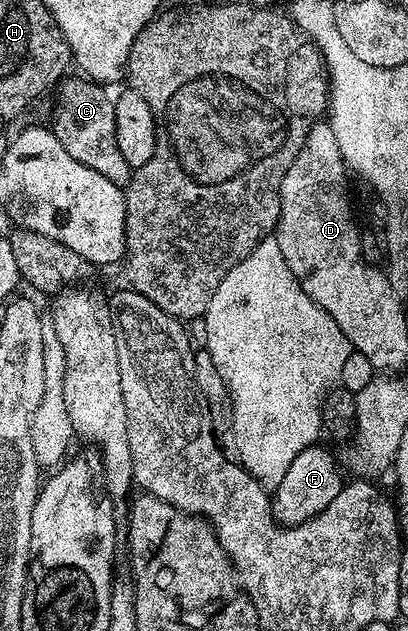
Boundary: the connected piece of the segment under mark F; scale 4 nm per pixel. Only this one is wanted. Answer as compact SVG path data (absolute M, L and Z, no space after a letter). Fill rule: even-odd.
M316 442L301 450L301 454L293 458L285 478L281 478L279 485L270 493L273 518L285 528L309 522L309 518L321 514L321 510L325 510L325 506L329 506L329 502L341 494L345 477L339 473L339 464L335 461L334 454L321 445L322 443Z

